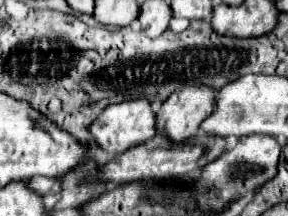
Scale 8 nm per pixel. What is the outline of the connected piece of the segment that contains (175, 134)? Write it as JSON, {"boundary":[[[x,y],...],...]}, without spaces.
{"boundary":[[[183,86],[183,88],[175,90],[163,102],[161,110],[157,112],[157,132],[169,134],[169,138],[175,144],[193,138],[201,126],[201,120],[205,120],[205,116],[209,116],[209,112],[213,112],[215,94],[217,94],[217,90],[211,86]]]}

